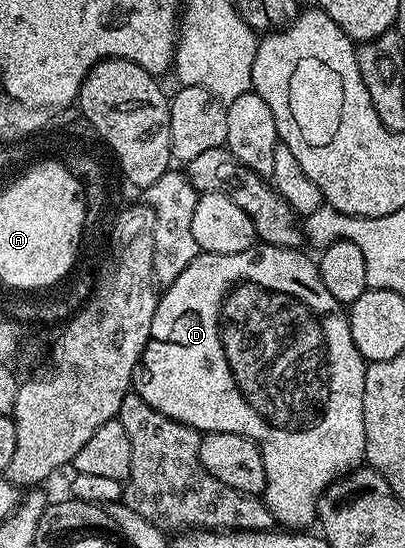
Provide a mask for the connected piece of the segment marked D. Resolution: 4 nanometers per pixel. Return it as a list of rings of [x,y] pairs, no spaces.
[[[260,242],[258,245],[245,249],[241,253],[225,253],[224,255],[209,255],[200,253],[192,263],[181,273],[181,277],[177,277],[177,281],[170,283],[167,288],[159,295],[159,303],[155,307],[153,313],[153,321],[151,322],[151,336],[145,345],[145,349],[141,353],[138,365],[135,366],[133,376],[134,394],[140,395],[145,402],[153,409],[157,409],[157,413],[165,413],[165,417],[169,417],[178,423],[184,423],[195,428],[200,433],[210,433],[212,431],[232,431],[238,435],[243,435],[246,439],[252,441],[259,446],[261,457],[265,461],[265,489],[262,493],[262,500],[267,504],[267,508],[271,511],[271,516],[275,518],[276,524],[282,525],[287,529],[307,529],[307,527],[316,522],[317,512],[319,510],[319,499],[325,493],[325,489],[329,484],[335,483],[343,478],[350,471],[356,470],[364,462],[367,453],[367,438],[365,437],[365,405],[363,404],[363,394],[365,393],[365,373],[367,372],[368,362],[364,359],[363,354],[357,349],[357,345],[353,345],[353,333],[349,329],[349,321],[347,320],[348,312],[345,310],[344,304],[337,301],[337,297],[333,297],[333,293],[329,293],[329,289],[325,289],[325,281],[321,281],[321,273],[319,272],[319,264],[314,258],[304,254],[305,251],[293,247],[278,247],[277,245],[269,245]]]

